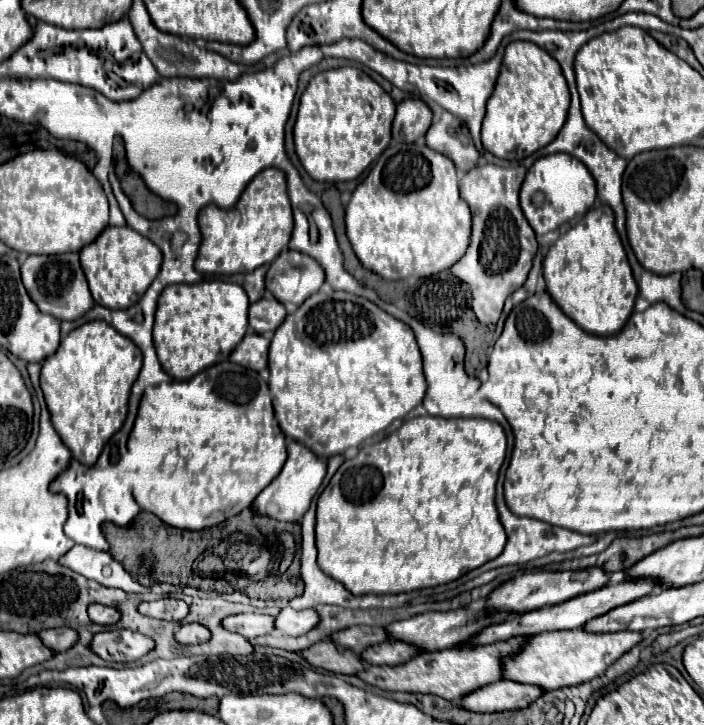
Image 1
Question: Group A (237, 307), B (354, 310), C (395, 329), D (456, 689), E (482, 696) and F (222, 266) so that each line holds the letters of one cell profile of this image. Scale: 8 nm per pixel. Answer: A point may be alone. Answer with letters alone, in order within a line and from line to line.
A
B C
D
E
F

